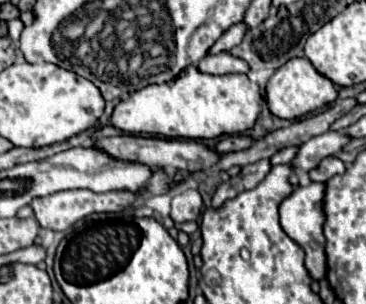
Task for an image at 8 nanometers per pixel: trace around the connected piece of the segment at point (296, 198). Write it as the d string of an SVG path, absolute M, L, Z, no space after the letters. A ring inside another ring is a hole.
M310 183L308 187L296 187L282 203L280 203L280 225L290 239L294 239L306 251L306 269L314 281L322 281L326 277L326 257L324 257L324 235L322 235L322 195L324 183Z

